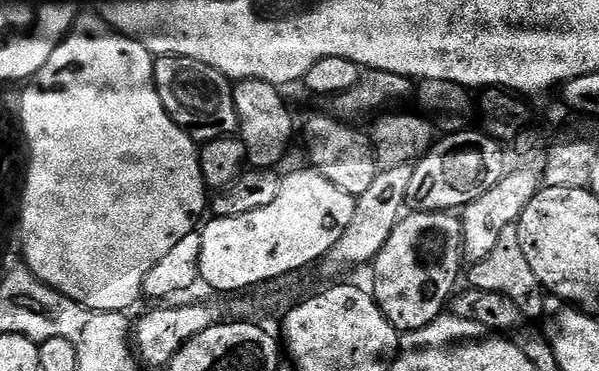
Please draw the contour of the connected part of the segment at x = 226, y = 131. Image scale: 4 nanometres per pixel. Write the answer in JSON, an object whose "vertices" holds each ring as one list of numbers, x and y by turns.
{"vertices":[[156,57,154,67,154,83,158,87,158,99,162,99,162,107,182,127,192,136,192,140,197,143,231,137,237,132,240,120,234,107,234,95,232,94,233,82,229,78,222,76,214,67,206,63,198,63,198,59,186,59,185,57]]}

